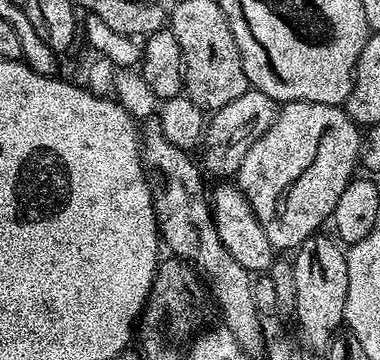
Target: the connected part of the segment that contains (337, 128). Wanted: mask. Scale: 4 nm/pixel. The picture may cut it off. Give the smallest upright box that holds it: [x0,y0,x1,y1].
[234,100,362,250]

